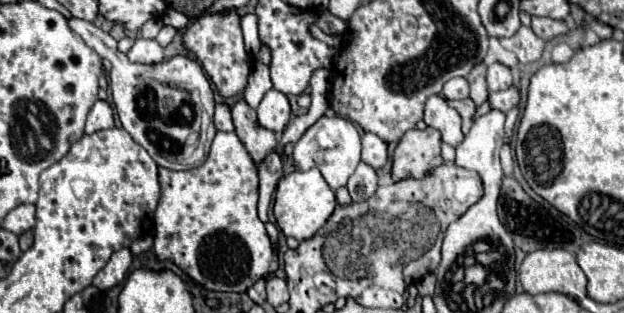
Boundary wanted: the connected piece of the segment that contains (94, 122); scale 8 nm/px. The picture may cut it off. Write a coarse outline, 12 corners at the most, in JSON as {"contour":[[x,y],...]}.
{"contour":[[98,100],[86,120],[86,134],[114,126],[108,102]]}

